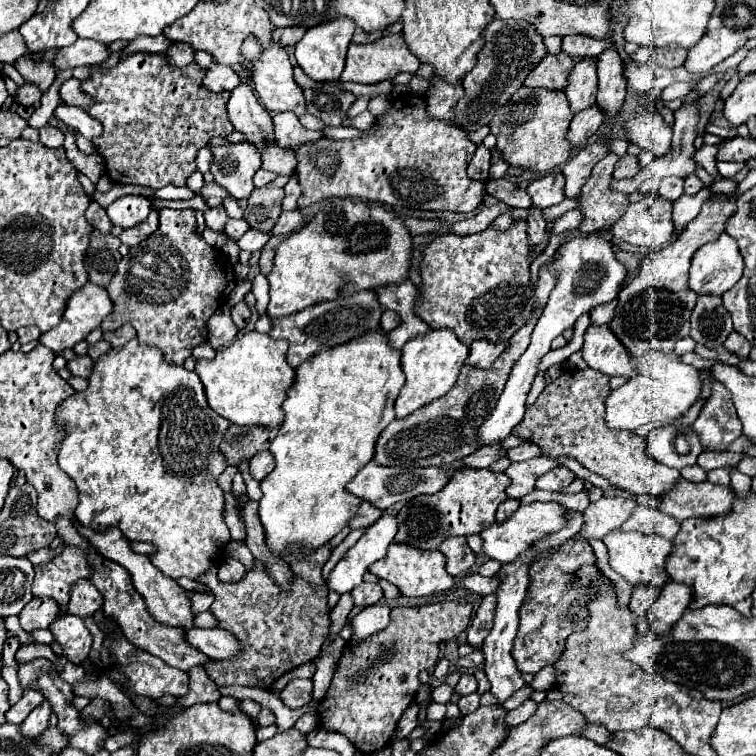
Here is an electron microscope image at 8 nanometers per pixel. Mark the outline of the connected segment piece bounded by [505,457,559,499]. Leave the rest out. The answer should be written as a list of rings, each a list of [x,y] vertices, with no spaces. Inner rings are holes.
[[[533,457],[533,459],[521,461],[521,463],[511,463],[505,471],[507,477],[511,479],[511,485],[505,489],[505,493],[511,499],[521,499],[523,495],[527,495],[535,489],[537,477],[555,469],[557,465],[559,463],[555,459],[547,459],[547,457]]]

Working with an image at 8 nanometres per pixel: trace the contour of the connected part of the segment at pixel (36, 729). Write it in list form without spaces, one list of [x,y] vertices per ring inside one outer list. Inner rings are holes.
[[[43,701],[39,707],[35,707],[35,709],[27,715],[27,719],[21,723],[23,733],[25,733],[27,737],[37,737],[37,735],[41,735],[41,733],[47,729],[47,725],[49,725],[49,715],[51,715],[51,705],[49,705],[47,701]]]

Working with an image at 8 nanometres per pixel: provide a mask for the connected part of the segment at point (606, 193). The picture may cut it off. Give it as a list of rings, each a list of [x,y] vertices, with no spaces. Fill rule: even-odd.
[[[607,153],[607,157],[593,167],[593,173],[581,187],[577,197],[577,209],[583,215],[579,223],[581,233],[611,229],[629,207],[627,195],[611,187],[611,173],[617,159],[615,153]]]

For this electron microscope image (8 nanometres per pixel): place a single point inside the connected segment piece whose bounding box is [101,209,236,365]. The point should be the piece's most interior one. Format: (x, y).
(167, 287)

